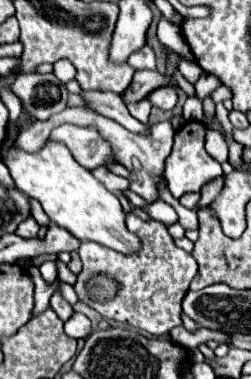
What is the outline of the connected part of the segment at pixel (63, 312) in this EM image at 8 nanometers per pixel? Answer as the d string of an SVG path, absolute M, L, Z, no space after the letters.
M55 293L53 297L51 297L51 309L59 315L59 319L63 319L63 321L67 321L71 315L73 315L73 309L71 309L71 305L59 295L59 293Z

